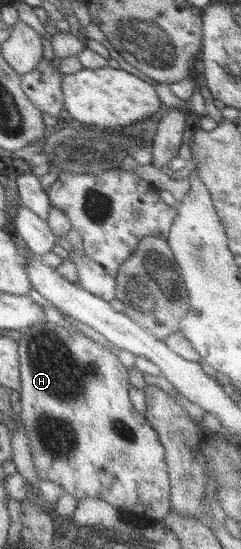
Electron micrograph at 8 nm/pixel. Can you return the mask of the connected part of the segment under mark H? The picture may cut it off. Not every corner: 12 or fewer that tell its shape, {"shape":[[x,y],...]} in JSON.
{"shape":[[47,323],[17,341],[40,481],[137,528],[164,449],[116,355]]}

